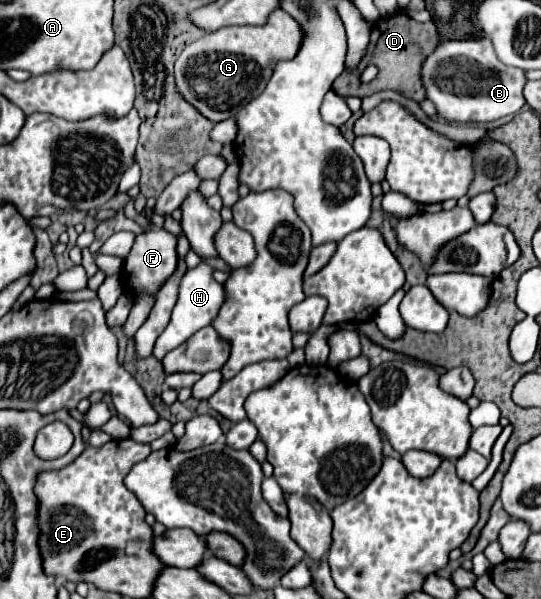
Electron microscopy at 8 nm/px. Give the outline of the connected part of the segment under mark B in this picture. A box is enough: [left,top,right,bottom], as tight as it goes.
[421,38,525,122]

